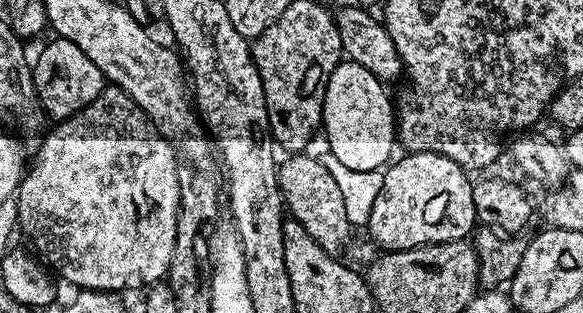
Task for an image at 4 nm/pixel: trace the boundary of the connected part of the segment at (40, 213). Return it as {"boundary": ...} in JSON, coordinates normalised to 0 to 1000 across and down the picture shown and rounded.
{"boundary":[[[185,272],[144,351],[106,380],[74,441],[67,473],[67,495],[60,524],[41,553],[39,575],[29,610],[29,655],[33,665],[31,732],[55,773],[58,808],[103,891],[123,901],[136,927],[180,927],[185,933],[209,933],[221,923],[257,920],[286,885],[286,863],[293,853],[293,821],[304,754],[304,677],[307,674],[307,546],[309,521],[300,521],[300,479],[295,457],[281,441],[257,390],[245,348],[228,323],[214,291],[202,275]]]}

